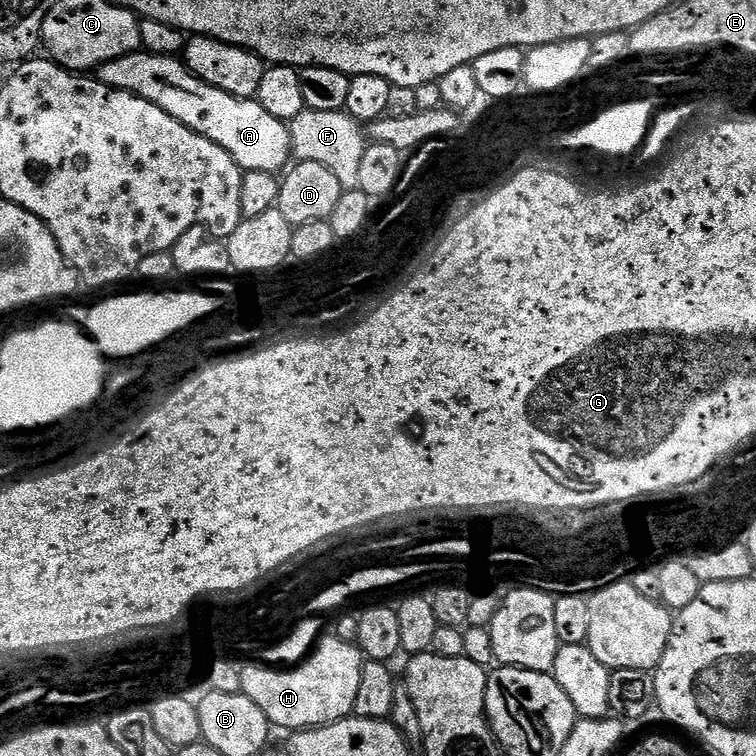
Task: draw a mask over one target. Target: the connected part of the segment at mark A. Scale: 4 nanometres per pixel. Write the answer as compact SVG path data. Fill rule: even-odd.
M137 50L103 64L98 70L98 78L111 88L133 92L135 96L141 96L146 102L166 110L170 118L182 122L190 130L202 134L202 138L208 138L226 150L226 154L230 154L230 158L244 172L280 174L285 171L292 156L285 121L274 118L274 114L266 114L266 110L262 110L254 98L243 100L202 82L186 67L183 59L155 56L153 52Z

